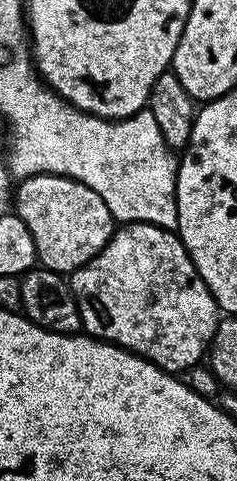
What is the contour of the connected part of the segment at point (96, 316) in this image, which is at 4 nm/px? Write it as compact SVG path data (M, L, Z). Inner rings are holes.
M132 222L116 229L107 246L93 260L69 275L71 291L81 312L83 330L92 338L112 342L137 356L160 366L168 374L178 375L199 361L204 361L221 319L215 297L197 272L189 252L183 247L178 233L162 230L160 226Z

